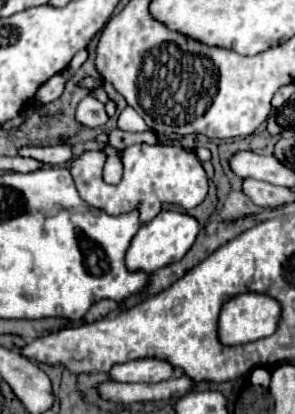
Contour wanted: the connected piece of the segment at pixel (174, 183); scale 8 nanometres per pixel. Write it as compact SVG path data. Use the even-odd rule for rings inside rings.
M135 144L120 151L122 161L134 161L134 171L124 171L124 177L118 185L108 185L102 179L102 161L100 151L86 151L82 157L74 159L70 165L70 173L78 187L80 197L110 215L126 213L134 207L140 209L140 221L146 223L156 217L162 209L162 203L176 203L184 209L192 209L200 205L208 193L208 179L202 165L192 150L186 150L178 145L148 145Z

